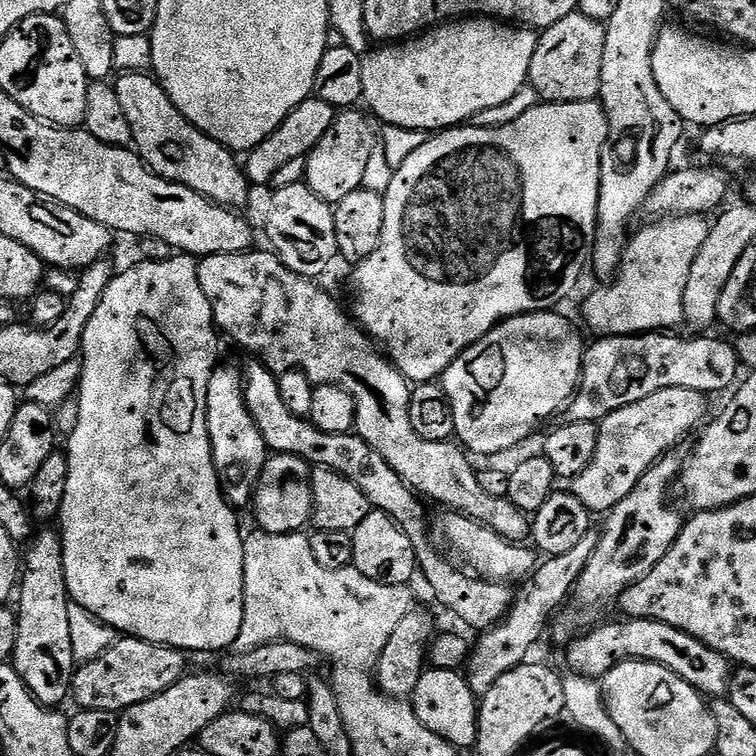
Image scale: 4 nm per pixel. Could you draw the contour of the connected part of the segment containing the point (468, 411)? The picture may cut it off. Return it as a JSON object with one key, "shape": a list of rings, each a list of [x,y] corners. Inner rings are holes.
{"shape":[[[559,311],[531,312],[525,316],[509,316],[507,320],[501,320],[495,328],[491,328],[485,336],[478,338],[478,342],[471,344],[469,348],[453,364],[444,371],[442,387],[450,398],[450,406],[454,410],[454,426],[456,427],[455,439],[469,453],[477,452],[480,456],[496,456],[499,452],[508,452],[516,448],[543,420],[548,420],[556,411],[563,409],[568,401],[576,395],[576,389],[580,387],[580,376],[584,373],[584,360],[586,357],[586,340],[576,333],[576,328],[564,316],[559,316]]]}

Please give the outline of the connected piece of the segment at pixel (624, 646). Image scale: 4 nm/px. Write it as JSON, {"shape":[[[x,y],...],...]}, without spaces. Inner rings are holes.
{"shape":[[[619,619],[613,624],[604,624],[593,632],[585,631],[580,634],[585,636],[577,635],[567,645],[568,664],[572,667],[569,669],[575,675],[603,678],[607,672],[614,670],[616,664],[627,660],[645,660],[666,666],[666,670],[678,674],[678,678],[682,678],[705,698],[727,697],[728,682],[732,679],[734,668],[722,654],[698,642],[698,638],[657,620]]]}

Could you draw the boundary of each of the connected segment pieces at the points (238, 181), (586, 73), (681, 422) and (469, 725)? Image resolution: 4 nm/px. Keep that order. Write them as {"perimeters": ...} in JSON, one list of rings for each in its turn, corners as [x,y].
{"perimeters":[[[[127,72],[116,79],[113,88],[129,119],[131,145],[152,172],[168,181],[186,185],[229,210],[238,210],[247,202],[252,185],[243,165],[238,164],[237,155],[193,126],[174,106],[153,75]]],[[[580,11],[566,14],[562,22],[554,22],[554,26],[543,29],[539,33],[534,50],[534,58],[530,62],[528,84],[536,91],[541,101],[553,104],[569,104],[570,102],[586,102],[596,100],[602,86],[602,54],[606,50],[606,34],[604,24],[599,20],[591,20]]],[[[671,388],[670,390],[658,390],[654,394],[650,394],[650,398],[642,398],[642,402],[622,406],[622,410],[614,410],[614,414],[599,421],[598,450],[594,454],[594,462],[590,462],[590,466],[586,466],[586,470],[581,476],[575,476],[570,481],[572,495],[578,497],[582,506],[586,506],[593,514],[611,512],[614,506],[618,506],[618,502],[622,502],[622,498],[626,498],[626,494],[630,494],[630,490],[634,490],[634,486],[638,486],[642,474],[646,474],[646,470],[650,470],[650,466],[658,463],[664,457],[665,452],[673,451],[677,447],[676,443],[687,432],[694,431],[693,433],[695,433],[697,431],[696,423],[703,418],[704,411],[708,408],[708,404],[704,400],[707,400],[705,393],[698,390]]],[[[429,667],[422,678],[418,678],[418,686],[414,686],[410,703],[418,722],[422,722],[426,730],[438,734],[438,738],[442,738],[453,748],[471,749],[475,745],[480,717],[478,697],[470,690],[467,679],[460,672]]]]}

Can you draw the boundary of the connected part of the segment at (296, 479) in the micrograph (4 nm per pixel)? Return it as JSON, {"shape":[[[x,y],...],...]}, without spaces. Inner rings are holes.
{"shape":[[[277,452],[269,455],[250,505],[250,512],[256,515],[255,527],[259,531],[270,534],[290,534],[304,532],[309,527],[314,506],[312,469],[313,465],[294,454]]]}

